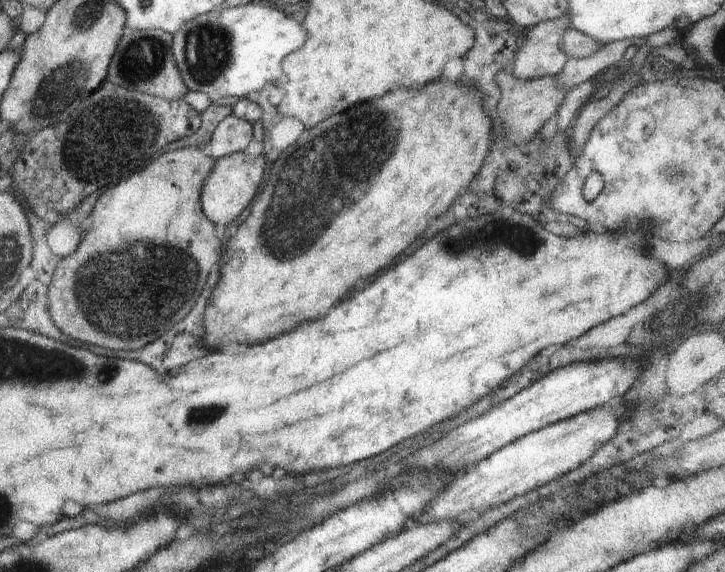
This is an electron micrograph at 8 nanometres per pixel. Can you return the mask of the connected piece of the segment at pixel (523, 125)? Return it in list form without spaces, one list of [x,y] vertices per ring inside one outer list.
[[[505,66],[497,76],[497,83],[501,90],[501,99],[497,104],[498,122],[496,127],[502,126],[509,141],[522,144],[559,111],[567,90],[557,83],[555,76],[540,77],[537,79],[519,79],[513,75],[510,66]]]

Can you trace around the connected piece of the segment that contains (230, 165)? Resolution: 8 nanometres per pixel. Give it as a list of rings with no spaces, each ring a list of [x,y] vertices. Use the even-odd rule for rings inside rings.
[[[245,151],[235,152],[215,160],[213,169],[206,177],[201,192],[203,213],[214,225],[227,226],[241,212],[252,204],[256,190],[262,182],[266,160],[261,155],[249,155]]]

